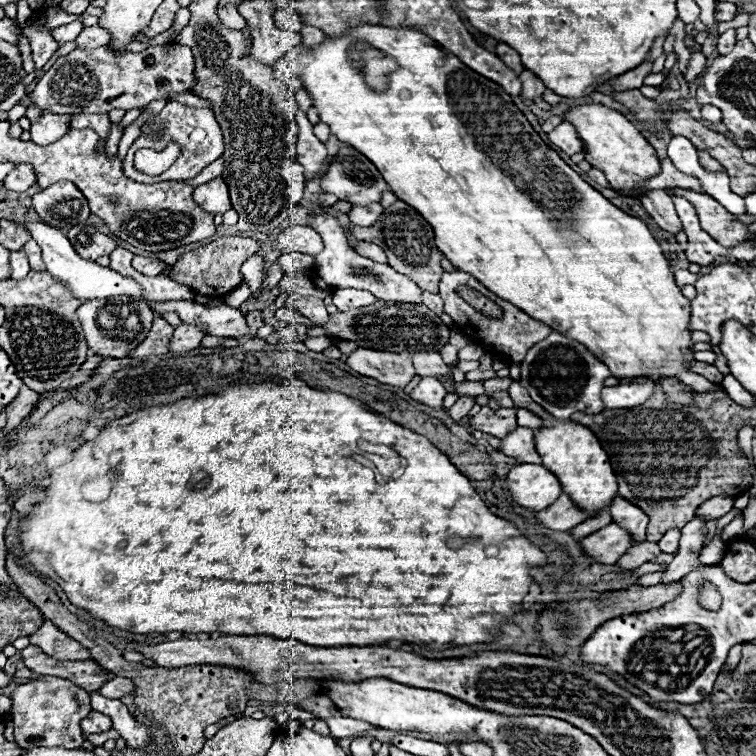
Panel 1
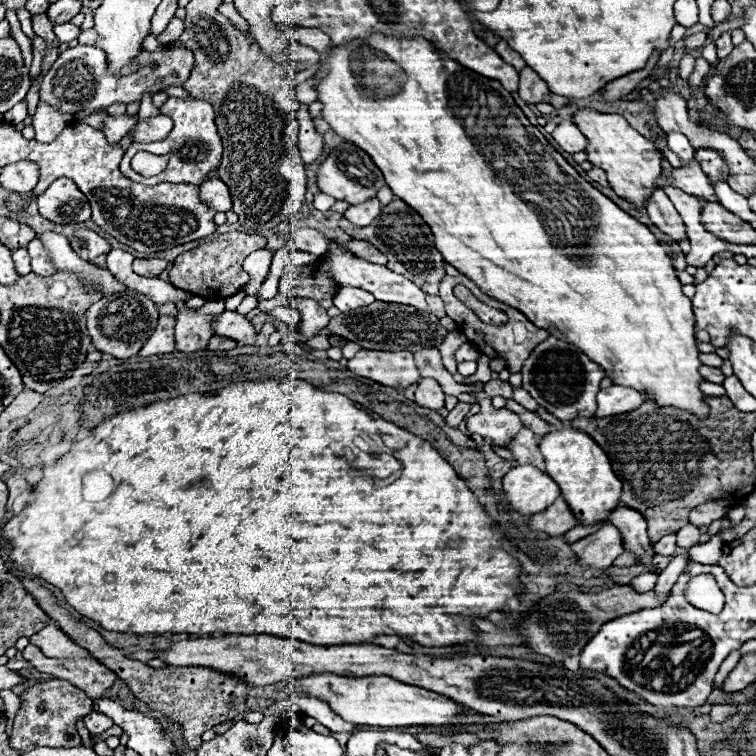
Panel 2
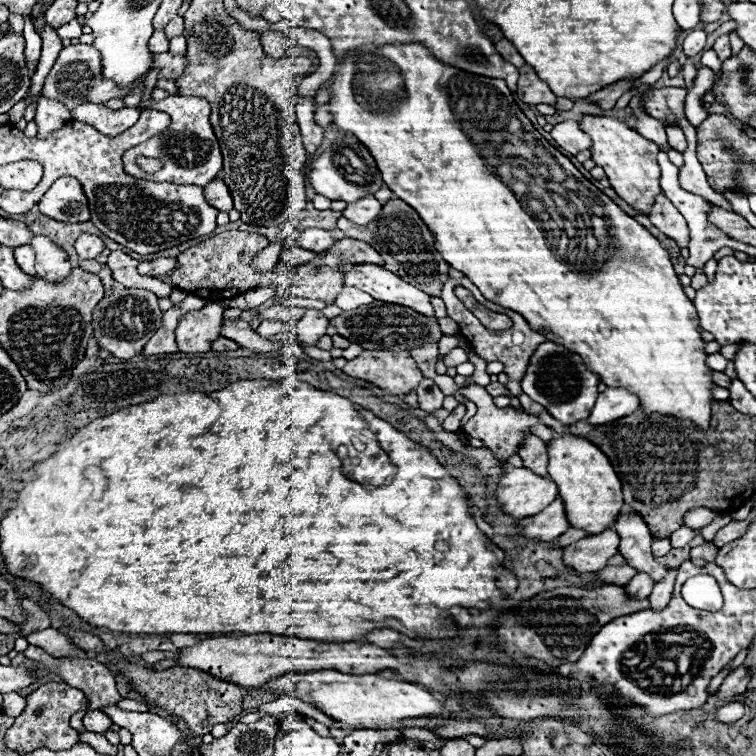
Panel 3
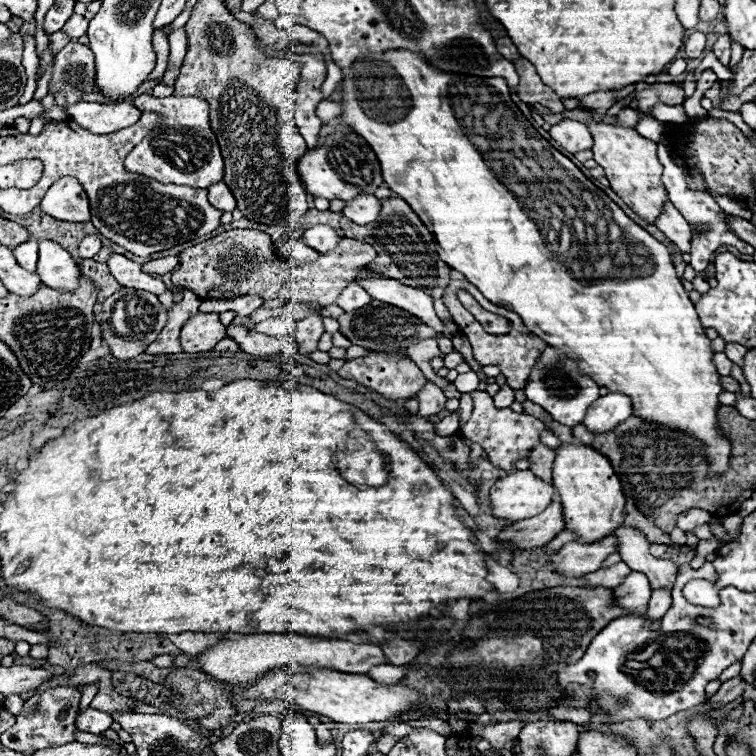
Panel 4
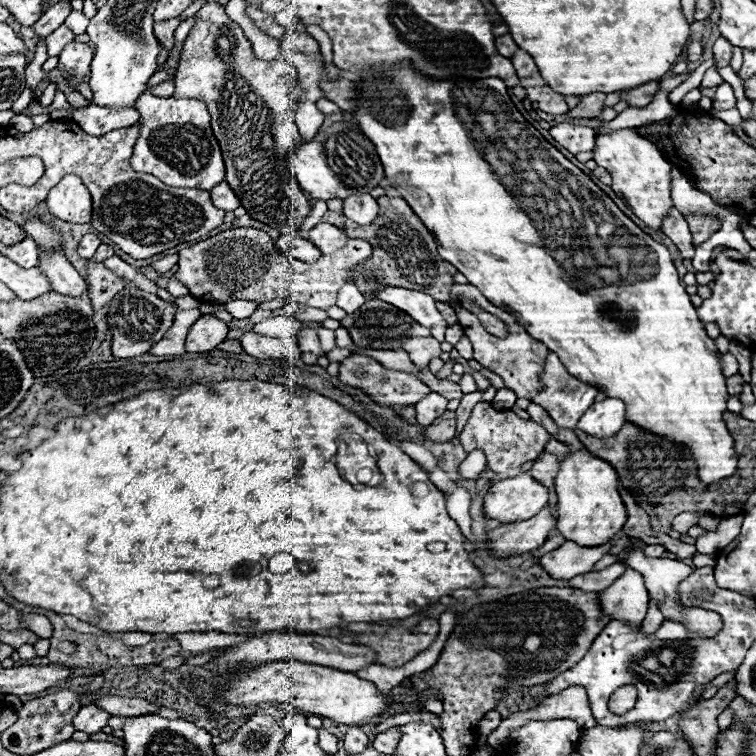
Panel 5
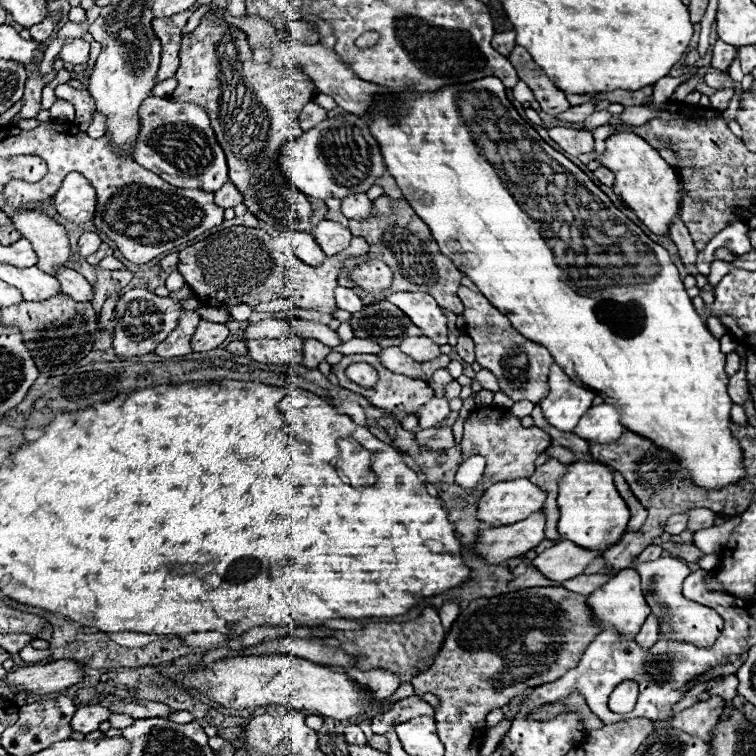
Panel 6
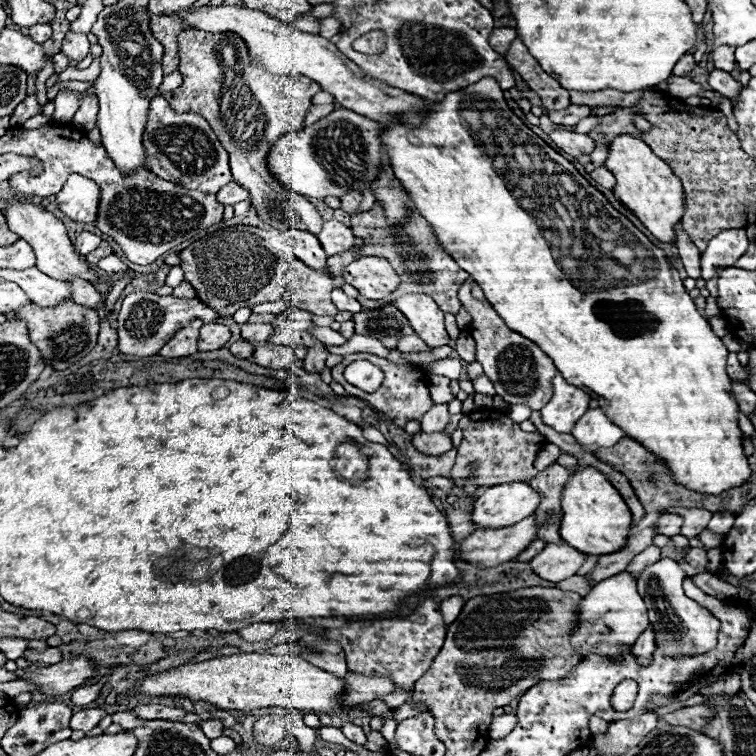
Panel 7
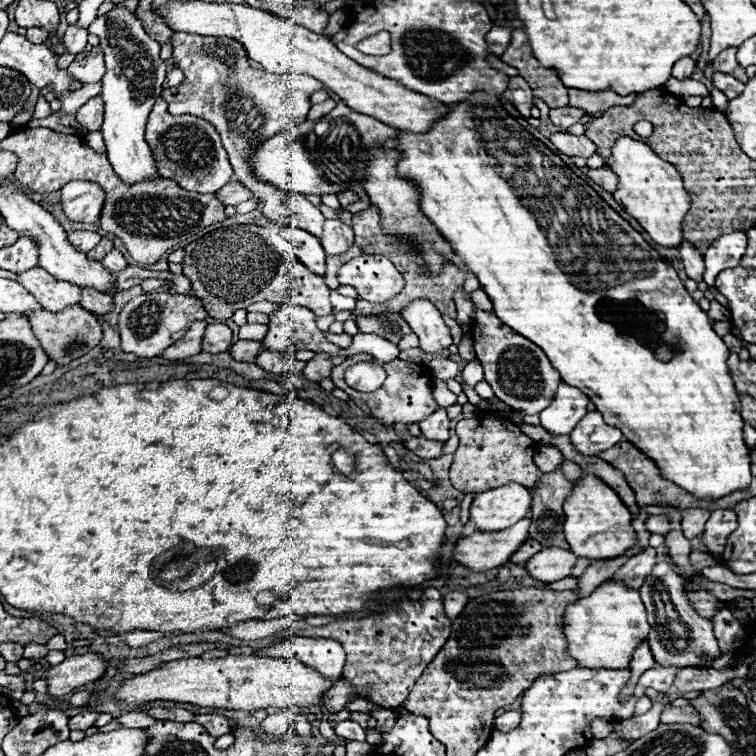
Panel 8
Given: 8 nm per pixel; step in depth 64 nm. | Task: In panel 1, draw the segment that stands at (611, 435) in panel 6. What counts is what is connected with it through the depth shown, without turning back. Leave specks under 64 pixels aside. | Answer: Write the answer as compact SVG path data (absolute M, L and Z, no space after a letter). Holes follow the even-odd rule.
M638 380L632 384L608 386L602 390L604 408L632 408L636 404L644 404L654 394L654 380Z

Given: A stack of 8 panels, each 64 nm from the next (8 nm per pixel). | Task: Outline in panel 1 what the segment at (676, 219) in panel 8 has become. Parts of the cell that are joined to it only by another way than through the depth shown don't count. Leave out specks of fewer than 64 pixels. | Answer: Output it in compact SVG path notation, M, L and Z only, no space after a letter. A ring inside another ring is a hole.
M584 104L584 106L574 106L568 112L564 112L564 120L570 122L576 128L576 132L582 136L584 150L588 152L586 160L594 168L602 170L608 182L612 184L612 188L618 190L620 194L628 194L636 184L660 172L656 150L638 132L638 128L630 120L626 120L624 114L602 104Z

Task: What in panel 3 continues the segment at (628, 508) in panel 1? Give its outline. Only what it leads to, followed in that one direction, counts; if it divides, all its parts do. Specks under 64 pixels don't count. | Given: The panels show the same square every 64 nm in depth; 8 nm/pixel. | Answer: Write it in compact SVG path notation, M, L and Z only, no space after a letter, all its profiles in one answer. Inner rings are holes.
M620 512L614 522L616 532L620 534L620 554L634 566L638 572L650 574L656 582L664 578L668 566L658 564L650 552L652 536L646 522L638 514Z

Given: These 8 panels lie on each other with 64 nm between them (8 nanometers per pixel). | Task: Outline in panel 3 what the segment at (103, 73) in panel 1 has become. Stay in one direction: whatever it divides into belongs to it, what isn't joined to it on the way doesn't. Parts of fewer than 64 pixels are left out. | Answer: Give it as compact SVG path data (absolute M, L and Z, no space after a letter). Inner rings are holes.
M70 44L70 46L62 48L56 64L52 66L52 70L44 82L44 88L42 88L42 96L62 102L68 110L74 110L76 106L86 104L86 102L106 104L112 98L126 98L138 86L144 86L146 76L148 76L148 72L144 76L140 76L138 80L134 80L132 86L122 88L114 80L106 80L102 76L102 60L100 60L100 52L96 48L92 48L88 44ZM162 52L162 54L152 54L152 66L148 72L158 70L158 80L172 80L176 82L184 70L186 70L186 56L178 56L178 54L170 54L170 52Z

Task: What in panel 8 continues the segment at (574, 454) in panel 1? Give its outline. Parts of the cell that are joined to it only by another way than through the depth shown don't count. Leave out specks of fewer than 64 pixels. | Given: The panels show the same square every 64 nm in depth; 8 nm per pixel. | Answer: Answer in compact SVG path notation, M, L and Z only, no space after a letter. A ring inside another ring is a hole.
M584 474L574 482L570 498L564 502L564 536L570 550L580 558L612 558L624 554L636 544L636 532L632 528L632 514L618 498L618 494L594 474Z

